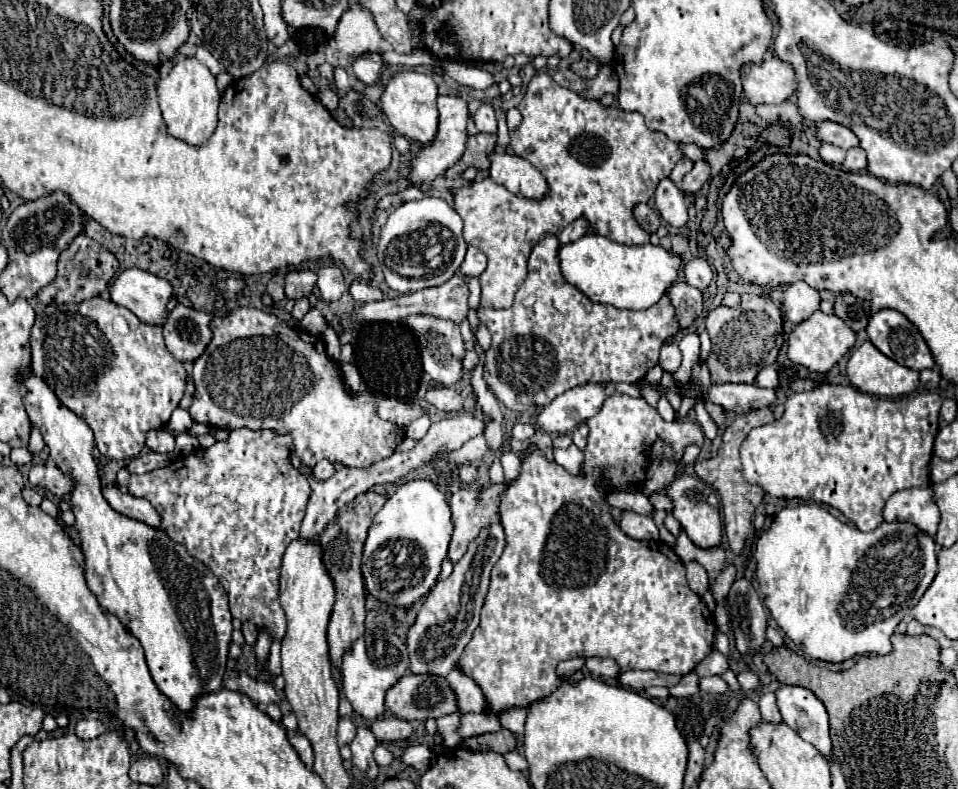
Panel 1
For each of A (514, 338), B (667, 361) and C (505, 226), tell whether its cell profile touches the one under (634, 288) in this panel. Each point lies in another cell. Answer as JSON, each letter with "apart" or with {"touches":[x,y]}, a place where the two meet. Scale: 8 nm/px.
{"A":{"touches":[597,301]},"B":"apart","C":{"touches":[618,241]}}

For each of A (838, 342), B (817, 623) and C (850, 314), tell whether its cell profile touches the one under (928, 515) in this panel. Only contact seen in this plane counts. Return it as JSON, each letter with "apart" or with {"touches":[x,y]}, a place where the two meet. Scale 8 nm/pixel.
{"A":"apart","B":{"touches":[911,522]},"C":"apart"}

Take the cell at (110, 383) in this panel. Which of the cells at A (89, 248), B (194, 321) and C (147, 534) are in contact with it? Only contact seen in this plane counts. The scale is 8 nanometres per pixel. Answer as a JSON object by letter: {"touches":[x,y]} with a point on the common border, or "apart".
{"A":{"touches":[70,303]},"B":{"touches":[168,349]},"C":{"touches":[65,405]}}

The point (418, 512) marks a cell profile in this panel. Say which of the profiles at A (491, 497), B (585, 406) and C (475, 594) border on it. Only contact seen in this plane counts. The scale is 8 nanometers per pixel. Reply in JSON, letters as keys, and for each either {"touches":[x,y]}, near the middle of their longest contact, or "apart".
{"A":{"touches":[452,523]},"B":"apart","C":{"touches":[431,589]}}

